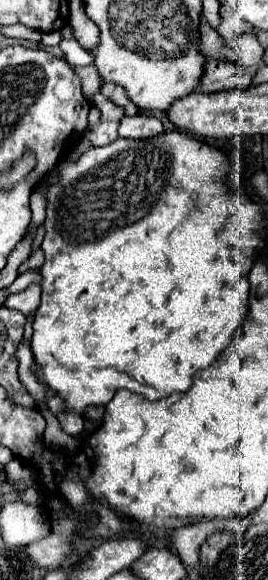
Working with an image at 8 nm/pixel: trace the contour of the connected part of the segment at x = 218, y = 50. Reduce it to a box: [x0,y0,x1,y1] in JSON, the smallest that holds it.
[201,21,237,61]

